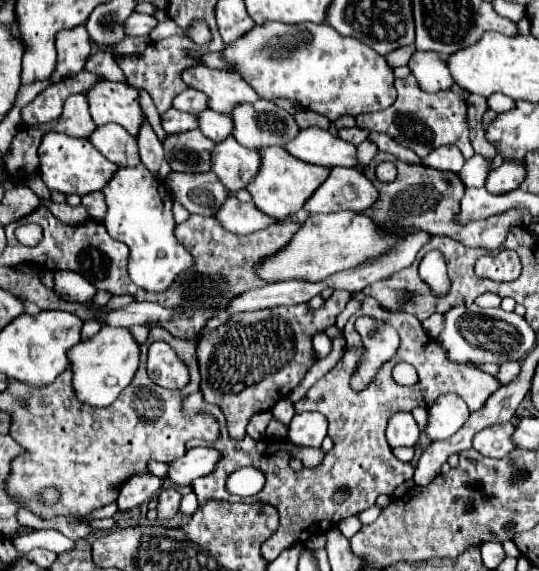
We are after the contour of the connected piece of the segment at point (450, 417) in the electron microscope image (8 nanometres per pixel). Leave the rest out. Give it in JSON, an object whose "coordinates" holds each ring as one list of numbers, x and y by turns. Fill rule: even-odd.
{"coordinates":[[443,394,429,408,429,424,425,434,431,440,445,440,453,436,467,422,469,408,457,394]]}

